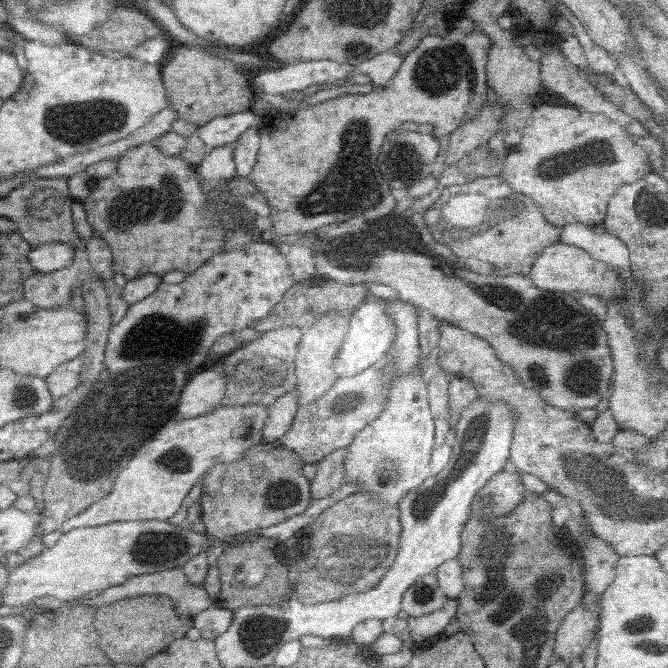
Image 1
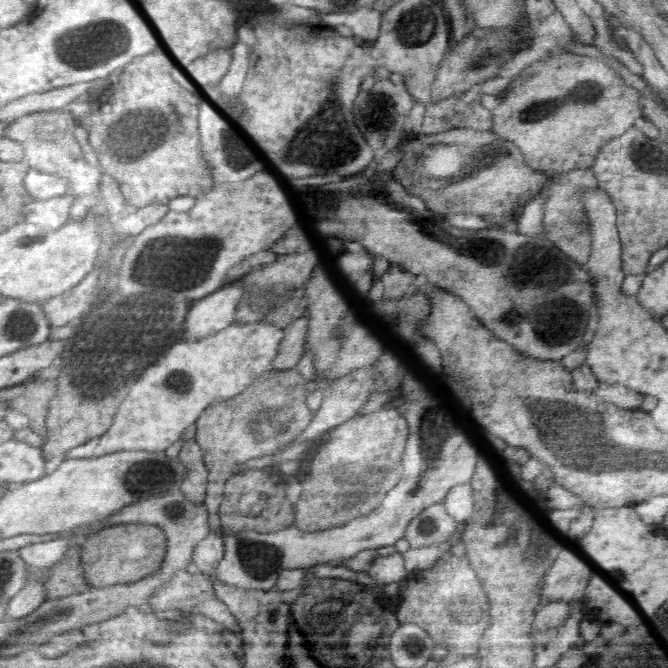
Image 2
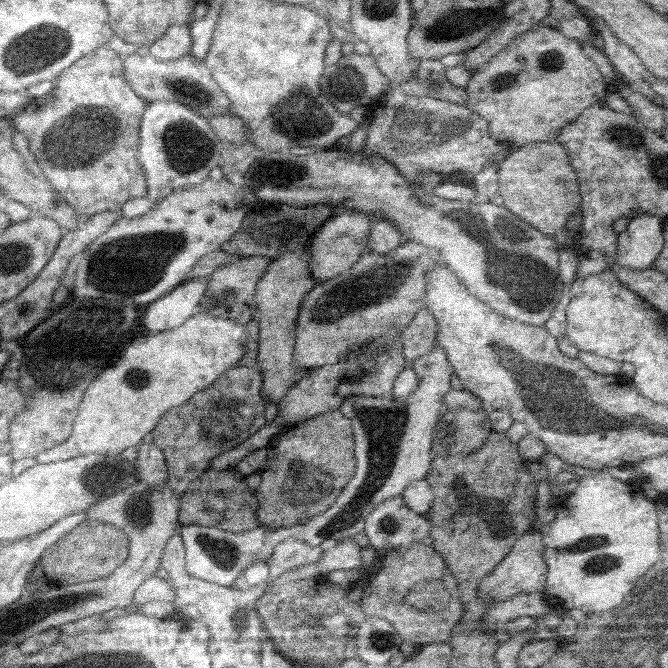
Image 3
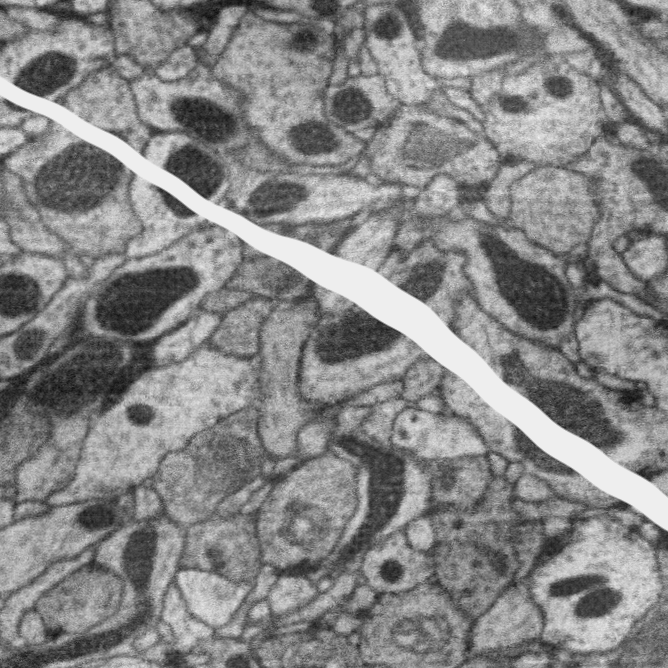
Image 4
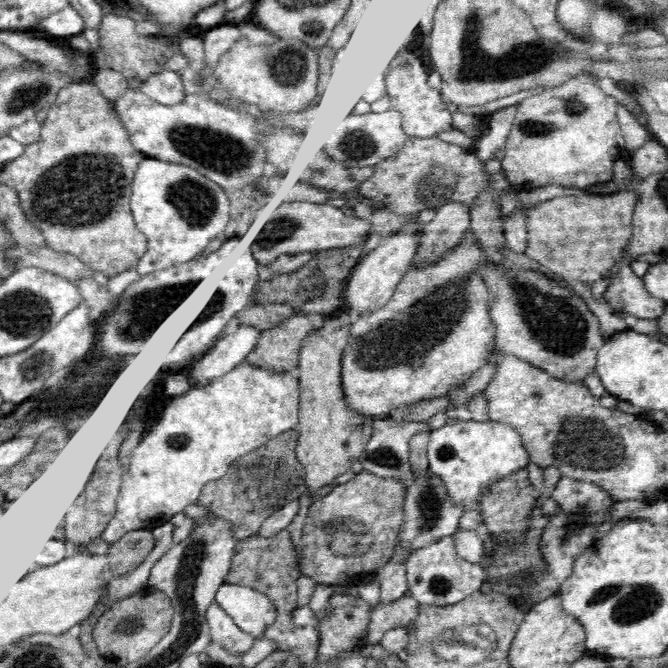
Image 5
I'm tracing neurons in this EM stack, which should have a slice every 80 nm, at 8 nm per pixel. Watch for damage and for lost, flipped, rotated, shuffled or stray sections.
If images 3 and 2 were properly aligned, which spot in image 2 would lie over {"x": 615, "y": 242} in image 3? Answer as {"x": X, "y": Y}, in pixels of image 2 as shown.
{"x": 645, "y": 275}

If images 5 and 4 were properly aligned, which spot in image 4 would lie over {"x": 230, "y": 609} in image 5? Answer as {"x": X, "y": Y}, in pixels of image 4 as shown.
{"x": 186, "y": 595}

